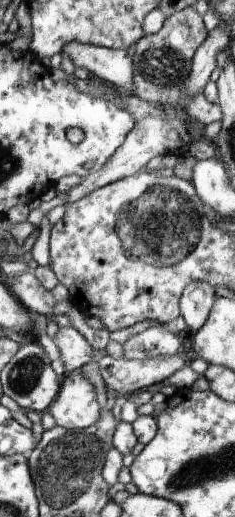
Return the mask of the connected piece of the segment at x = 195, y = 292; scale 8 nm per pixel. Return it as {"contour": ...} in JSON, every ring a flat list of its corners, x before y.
{"contour":[[206,281,190,283,181,295,181,315,193,333,208,321,216,305,216,297,216,289]]}

